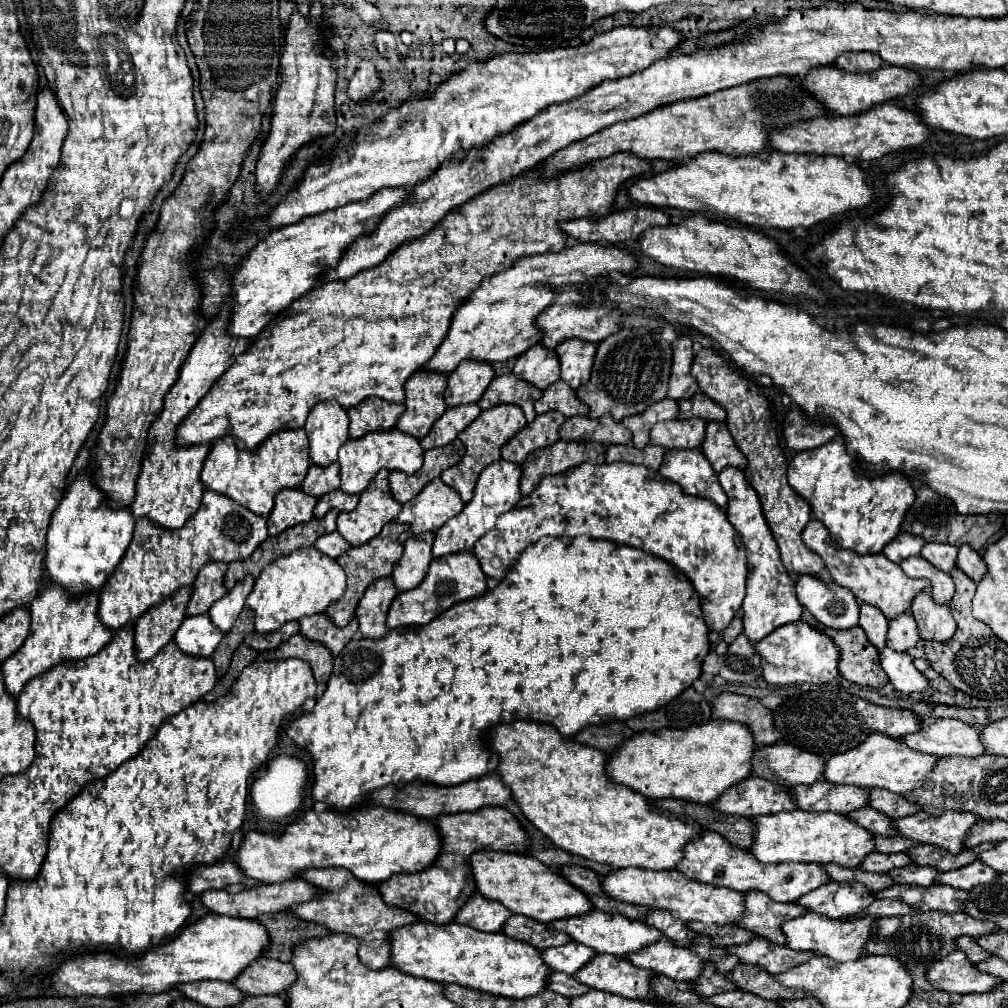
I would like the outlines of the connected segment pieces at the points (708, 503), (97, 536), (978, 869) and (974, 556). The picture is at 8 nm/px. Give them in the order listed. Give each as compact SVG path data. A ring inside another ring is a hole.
M584 462L562 474L544 478L532 494L524 496L520 504L516 504L516 508L500 516L496 526L476 542L474 554L480 560L480 566L486 576L502 580L508 568L518 560L518 556L524 552L528 544L540 540L542 536L574 538L582 534L590 538L604 538L610 542L640 548L680 568L692 580L696 592L700 594L704 620L710 630L722 632L734 618L736 610L740 610L742 606L742 600L746 594L746 576L748 576L746 548L738 532L734 530L734 526L728 524L726 512L722 508L716 508L712 500L706 500L700 496L688 496L676 482L662 478L658 472L646 466L638 466L630 462L614 462L614 464L600 464L600 466Z
M84 470L68 486L62 502L52 514L48 530L48 552L46 552L46 570L50 578L64 586L70 594L78 596L90 590L102 588L110 572L120 564L134 532L132 510L112 508L106 494L92 484L90 470Z
M976 860L968 866L962 866L962 868L956 868L950 872L940 872L936 876L936 884L948 884L958 890L970 890L978 884L992 882L994 876L996 874L992 874L990 868L984 868L984 864L978 864L978 860Z
M968 544L960 546L958 550L958 558L956 558L956 566L974 582L980 582L984 572L986 572L986 564L980 556L980 552L976 552L974 548L970 548Z

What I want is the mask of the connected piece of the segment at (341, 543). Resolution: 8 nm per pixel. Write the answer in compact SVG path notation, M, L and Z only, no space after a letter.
M338 532L320 536L320 538L314 542L314 546L316 546L322 554L326 554L326 556L330 556L330 558L338 558L340 554L344 554L344 552L350 548L350 544L348 544Z

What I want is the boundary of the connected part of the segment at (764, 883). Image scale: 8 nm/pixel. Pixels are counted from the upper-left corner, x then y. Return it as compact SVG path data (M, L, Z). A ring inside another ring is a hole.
M704 832L704 836L690 840L684 846L684 856L676 864L676 870L702 884L726 886L736 892L760 890L774 902L794 902L806 892L812 892L828 882L828 876L824 876L824 868L818 864L762 864L746 850L732 848L732 844L728 844L728 840L724 840L722 836L716 836L716 832Z

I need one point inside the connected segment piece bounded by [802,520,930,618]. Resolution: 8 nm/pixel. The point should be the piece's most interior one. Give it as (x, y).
(874, 579)

